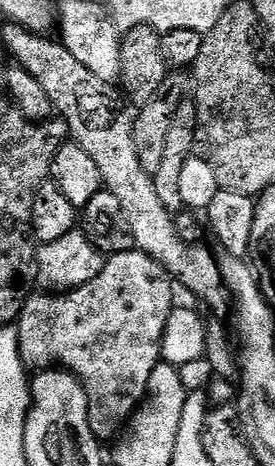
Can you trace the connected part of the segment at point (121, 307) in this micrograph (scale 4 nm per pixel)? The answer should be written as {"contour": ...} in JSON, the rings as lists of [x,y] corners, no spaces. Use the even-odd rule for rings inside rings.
{"contour":[[[139,250],[116,252],[103,263],[100,274],[96,274],[92,282],[61,294],[31,295],[22,305],[16,327],[23,364],[30,370],[61,365],[78,378],[86,391],[90,429],[100,442],[113,441],[146,397],[148,378],[152,378],[152,370],[156,370],[162,359],[161,340],[165,326],[170,312],[176,307],[173,287],[175,285],[165,269],[148,253]]]}

